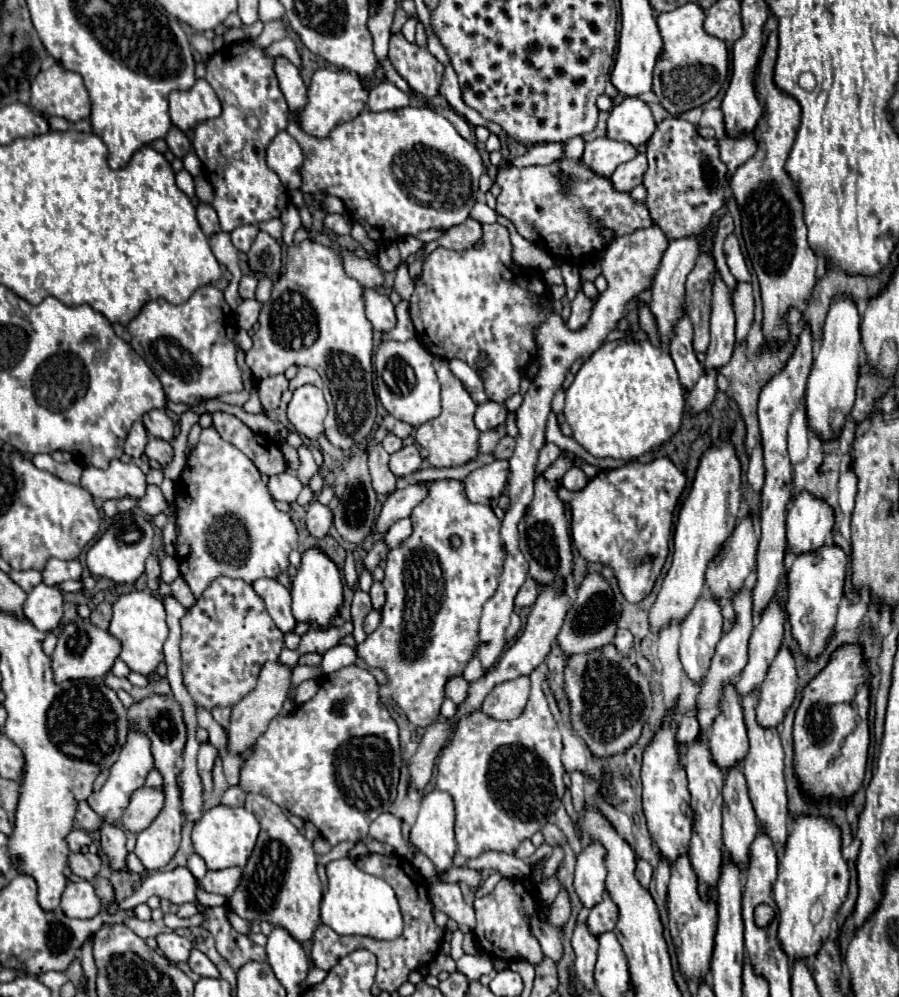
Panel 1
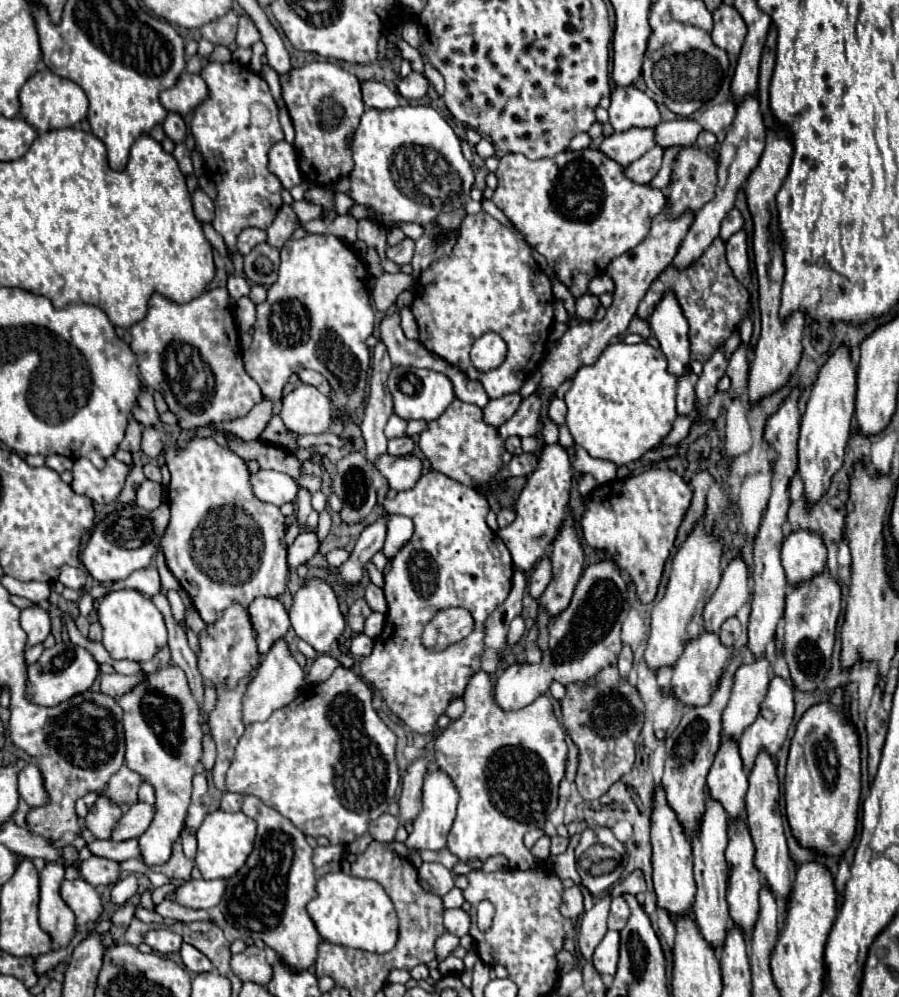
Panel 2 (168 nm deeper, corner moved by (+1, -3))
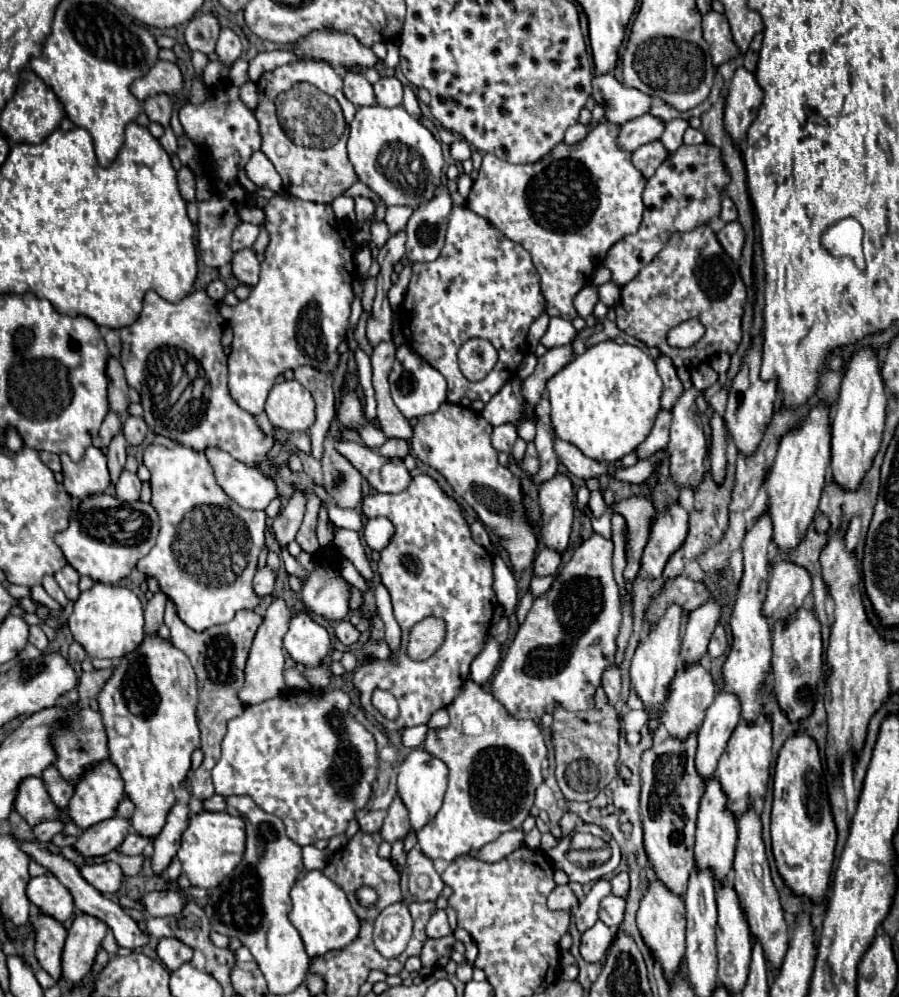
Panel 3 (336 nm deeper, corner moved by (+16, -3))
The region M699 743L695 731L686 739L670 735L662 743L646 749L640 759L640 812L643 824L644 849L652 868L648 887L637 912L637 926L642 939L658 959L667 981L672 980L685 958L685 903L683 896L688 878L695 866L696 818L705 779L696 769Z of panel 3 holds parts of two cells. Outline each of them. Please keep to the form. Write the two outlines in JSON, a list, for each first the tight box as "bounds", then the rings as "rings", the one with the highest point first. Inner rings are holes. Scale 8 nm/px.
[{"bounds":[640,731,705,897],"rings":[[[695,731],[686,739],[670,735],[662,743],[646,749],[640,759],[640,812],[643,824],[644,849],[650,861],[652,873],[664,885],[683,897],[688,878],[695,866],[696,818],[705,779],[696,769],[696,752],[699,743]]]},{"bounds":[637,873,687,981],"rings":[[[654,873],[650,878],[648,887],[641,898],[637,912],[637,926],[642,939],[650,948],[652,956],[658,959],[667,981],[672,980],[677,968],[685,958],[685,929],[687,919],[685,917],[685,903],[683,897],[670,891],[661,879]]]}]

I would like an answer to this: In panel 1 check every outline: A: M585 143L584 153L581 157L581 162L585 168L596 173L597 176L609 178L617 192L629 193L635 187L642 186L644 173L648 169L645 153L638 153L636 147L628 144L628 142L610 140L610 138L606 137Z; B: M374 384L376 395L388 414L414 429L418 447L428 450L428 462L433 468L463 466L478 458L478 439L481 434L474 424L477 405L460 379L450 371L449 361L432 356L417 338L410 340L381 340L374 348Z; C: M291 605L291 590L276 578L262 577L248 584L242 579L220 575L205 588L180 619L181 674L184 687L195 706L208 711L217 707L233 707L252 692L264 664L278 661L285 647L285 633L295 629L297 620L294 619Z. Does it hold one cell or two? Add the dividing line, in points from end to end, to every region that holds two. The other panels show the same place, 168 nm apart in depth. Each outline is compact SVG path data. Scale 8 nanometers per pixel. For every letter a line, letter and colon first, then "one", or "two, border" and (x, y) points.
A: two, border (638, 153), (620, 163), (609, 177)
B: two, border (434, 357), (432, 365), (440, 386), (440, 411), (436, 417), (421, 423), (414, 430)
C: two, border (252, 584), (251, 586), (263, 601), (264, 607), (271, 619), (284, 633)

